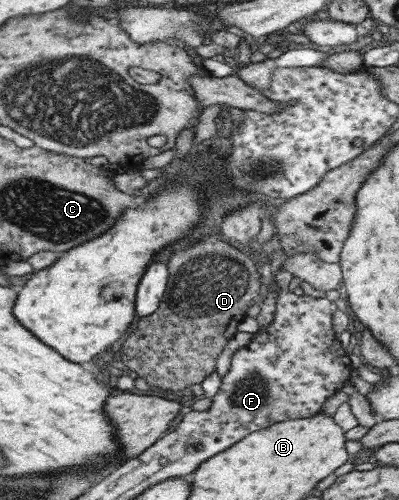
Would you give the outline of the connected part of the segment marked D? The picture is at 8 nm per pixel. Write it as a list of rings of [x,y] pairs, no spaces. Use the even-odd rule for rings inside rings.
[[[215,236],[205,237],[205,241],[195,242],[189,249],[177,250],[168,259],[169,285],[161,300],[161,307],[149,316],[141,316],[131,331],[131,335],[119,346],[119,359],[126,366],[144,377],[155,387],[175,393],[188,392],[193,383],[203,383],[211,373],[217,371],[217,359],[221,359],[223,347],[239,333],[239,323],[249,311],[249,301],[259,297],[261,273],[255,261],[243,253],[243,249],[231,247]]]

